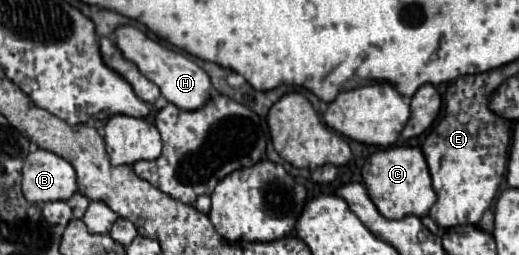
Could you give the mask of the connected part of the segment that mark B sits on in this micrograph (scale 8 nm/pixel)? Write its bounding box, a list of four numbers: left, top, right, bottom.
[23,149,77,203]

